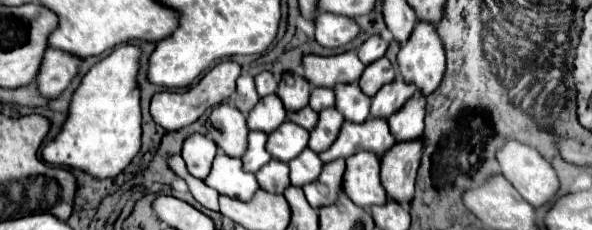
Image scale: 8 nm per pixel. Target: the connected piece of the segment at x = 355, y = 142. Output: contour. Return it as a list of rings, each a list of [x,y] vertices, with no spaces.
[[[368,119],[360,125],[344,121],[338,139],[330,149],[320,153],[320,159],[330,163],[334,159],[348,159],[360,151],[372,151],[378,159],[382,159],[394,143],[396,141],[388,129],[386,119]]]

